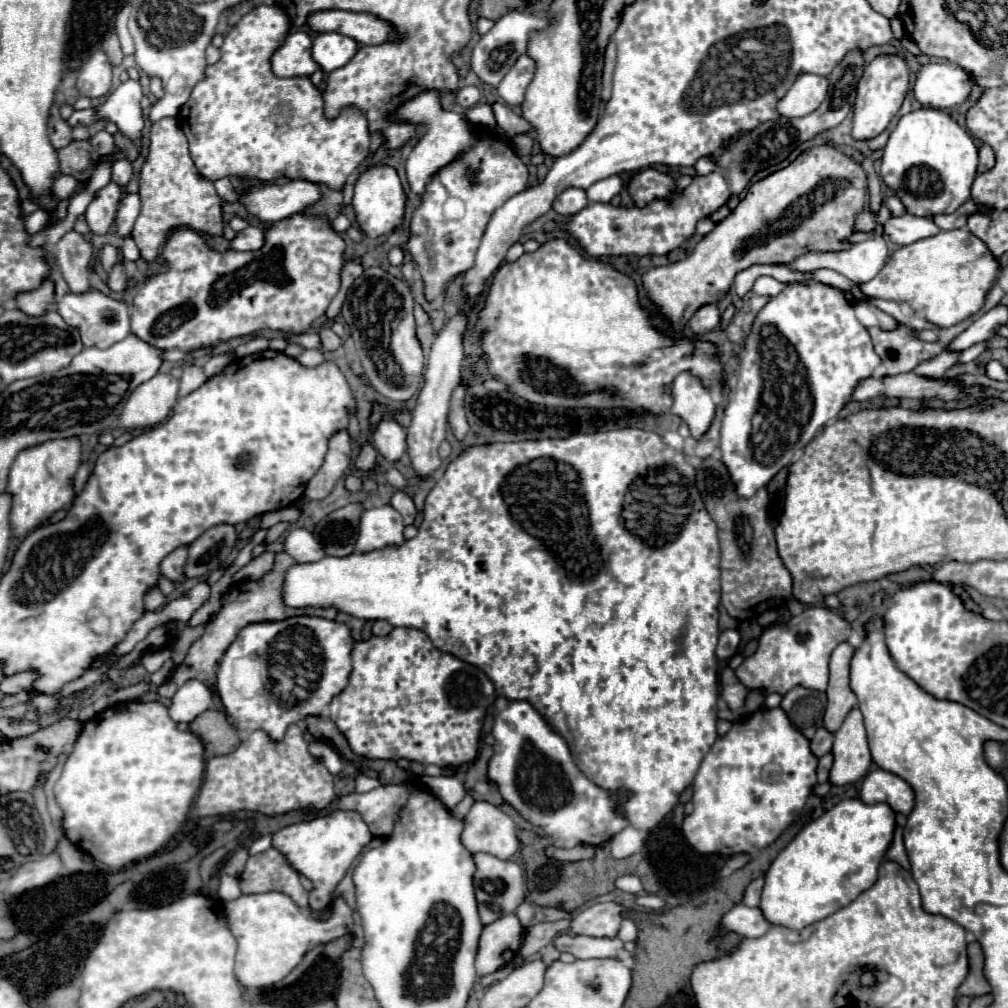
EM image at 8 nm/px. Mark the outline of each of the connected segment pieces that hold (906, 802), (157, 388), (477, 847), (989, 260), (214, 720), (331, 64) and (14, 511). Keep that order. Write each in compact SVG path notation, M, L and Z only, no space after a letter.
M876 769L864 777L860 797L864 803L888 803L894 811L908 815L914 807L912 787L898 775Z
M158 373L150 381L142 383L128 397L122 415L122 429L142 429L162 423L178 399L178 381L172 375Z
M486 801L472 805L464 817L462 843L472 853L490 853L498 859L510 859L518 851L514 821L498 807Z
M966 229L940 231L934 237L920 239L916 243L910 243L910 245L896 249L890 255L890 259L886 261L884 269L866 285L860 285L860 289L866 295L876 297L876 299L906 303L914 313L922 313L926 317L926 321L944 329L944 327L952 327L952 325L960 323L962 319L974 315L982 307L988 289L996 283L998 269L1000 269L998 261L988 253L984 243L976 235L972 235L970 231L966 231Z
M208 709L204 713L212 713L212 715L196 717L190 723L190 731L202 737L202 743L206 749L206 759L212 755L232 753L240 745L238 731L228 723L224 713L216 711L216 709Z
M320 33L314 37L312 57L322 67L324 73L330 73L338 67L344 67L360 49L360 43L352 37L340 33Z
M76 437L70 439L52 439L42 445L24 449L14 459L8 473L6 493L12 495L10 509L10 529L12 535L24 539L30 531L40 527L52 513L68 507L72 503L72 479L80 465L80 441Z

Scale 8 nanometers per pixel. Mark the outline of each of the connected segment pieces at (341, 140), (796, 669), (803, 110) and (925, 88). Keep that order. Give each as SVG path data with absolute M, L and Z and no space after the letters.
M272 5L254 7L224 37L220 61L208 65L204 79L192 89L186 105L192 105L184 131L190 143L190 155L196 169L210 181L220 177L250 177L258 181L274 181L278 177L304 179L324 183L330 189L342 189L348 175L366 159L370 131L366 115L358 107L344 107L338 117L324 117L324 99L310 77L276 77L270 65L274 49L284 43L290 33L290 19L284 9Z
M810 605L798 617L792 617L784 625L774 625L766 629L760 637L760 645L756 653L736 669L738 679L752 691L764 689L764 693L788 693L796 685L804 685L810 689L826 691L828 687L828 661L838 643L849 642L853 647L858 647L858 640L865 635L865 624L858 625L858 629L840 617L836 611Z
M802 73L788 89L788 93L778 101L776 109L784 117L804 117L816 111L816 107L820 107L826 95L828 95L826 77L814 73Z
M926 63L918 69L912 91L922 107L950 109L968 99L970 79L954 63Z

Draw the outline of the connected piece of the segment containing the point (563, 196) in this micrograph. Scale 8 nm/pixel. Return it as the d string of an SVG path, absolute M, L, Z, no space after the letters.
M570 187L570 189L564 189L552 203L552 209L558 213L558 215L574 215L578 211L582 211L584 207L588 205L588 199L586 199L586 191L584 189L576 189L576 187Z

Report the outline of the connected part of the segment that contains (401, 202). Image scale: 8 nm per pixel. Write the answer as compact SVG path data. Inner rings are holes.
M372 165L362 173L362 177L356 183L352 207L356 211L356 219L364 235L368 237L380 237L384 233L392 233L404 223L404 211L406 211L406 191L400 183L400 177L396 171L390 169L390 165Z

